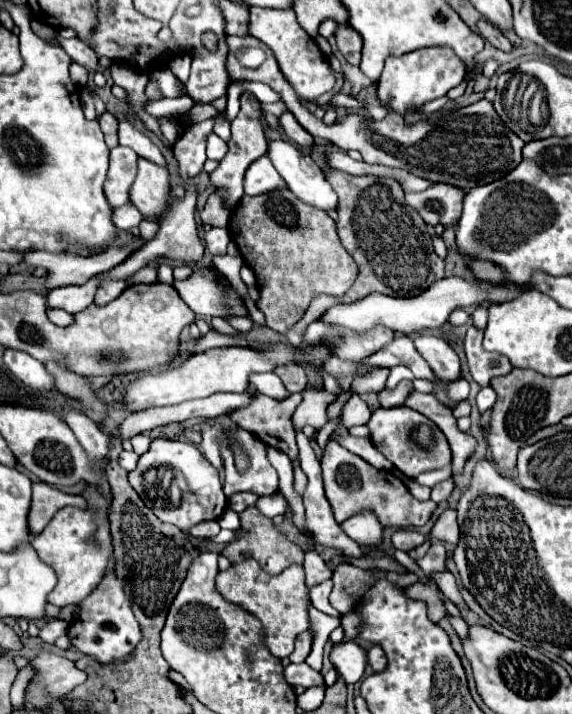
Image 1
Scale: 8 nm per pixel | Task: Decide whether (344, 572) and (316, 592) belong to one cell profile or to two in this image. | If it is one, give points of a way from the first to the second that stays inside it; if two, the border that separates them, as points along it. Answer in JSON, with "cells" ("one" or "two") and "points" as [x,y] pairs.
{"cells":"two","points":[[332,578],[334,585],[329,597],[329,601],[332,607],[340,611],[342,614]]}

